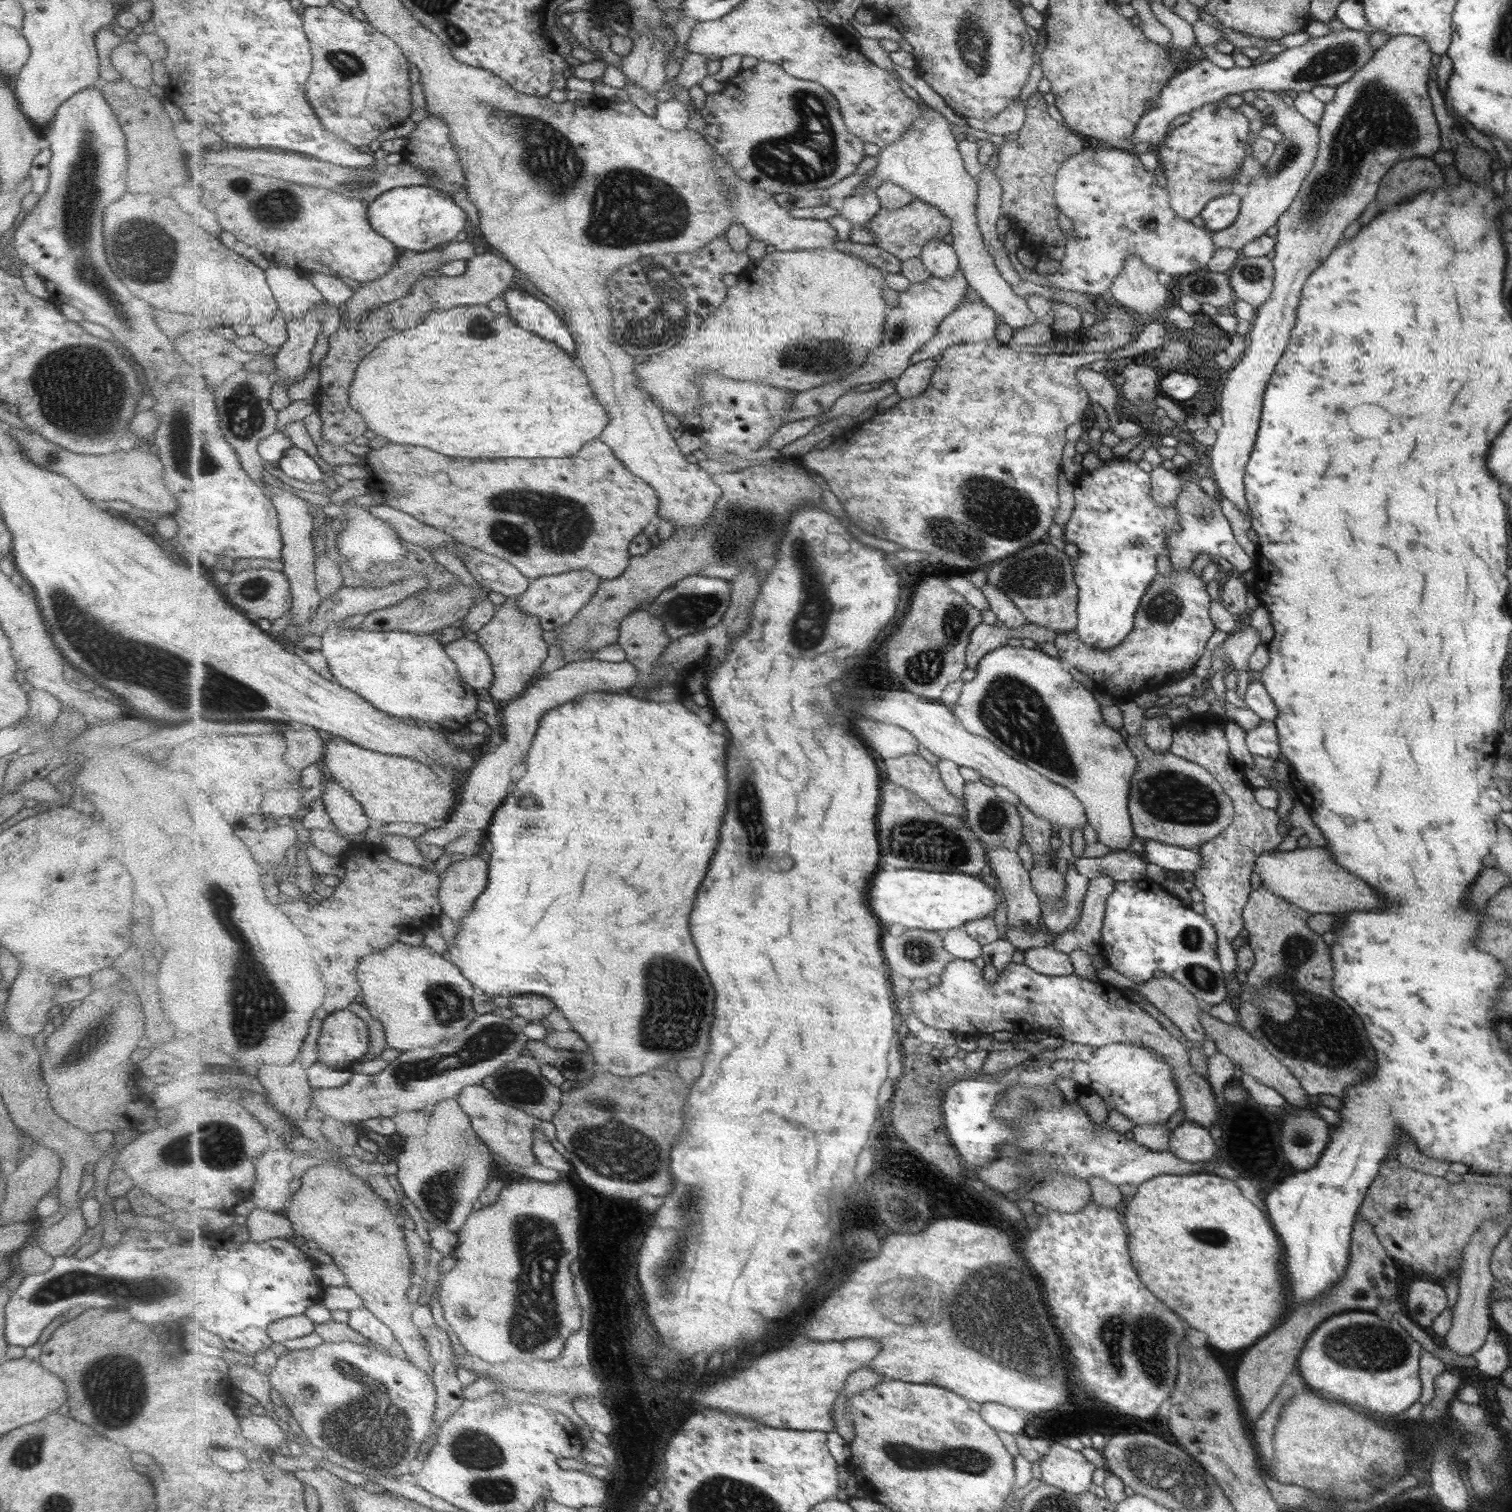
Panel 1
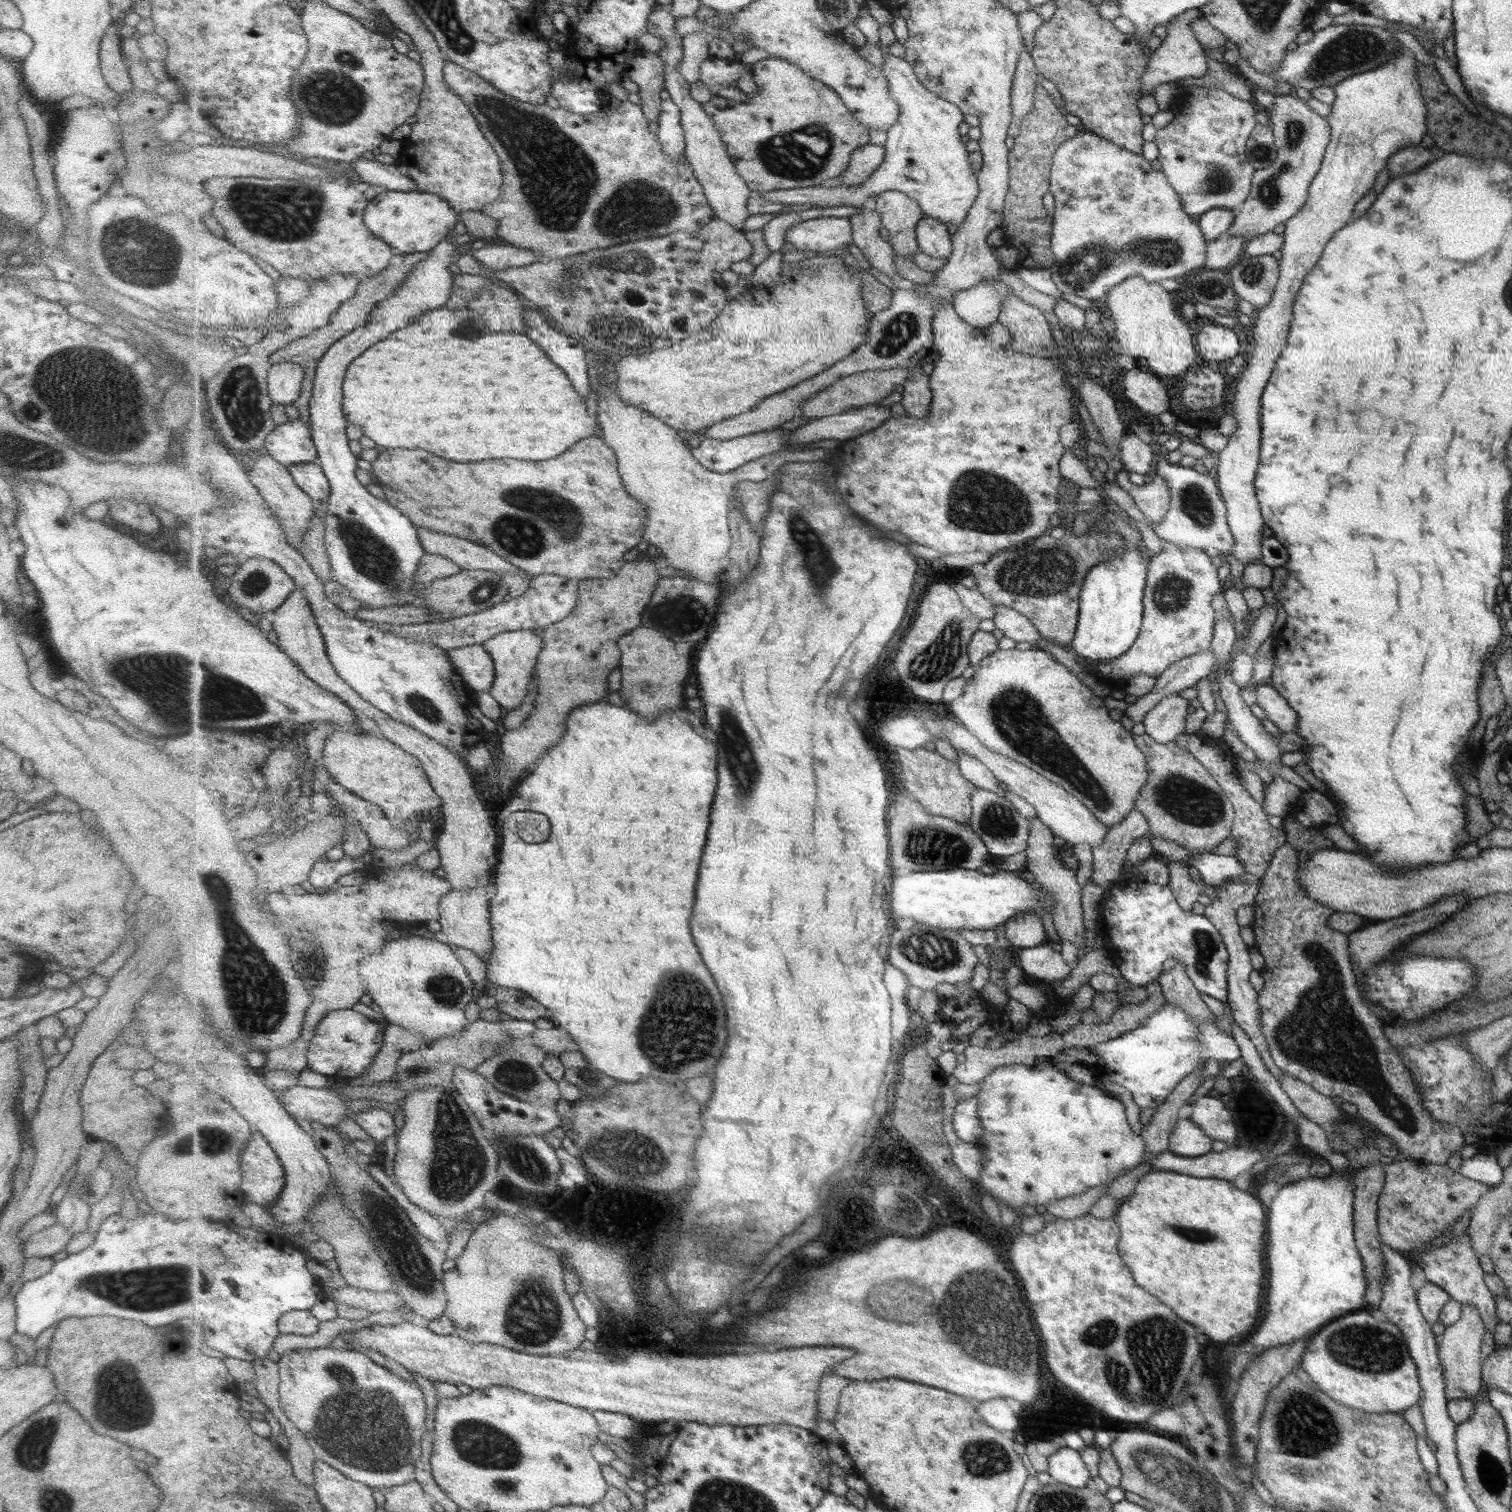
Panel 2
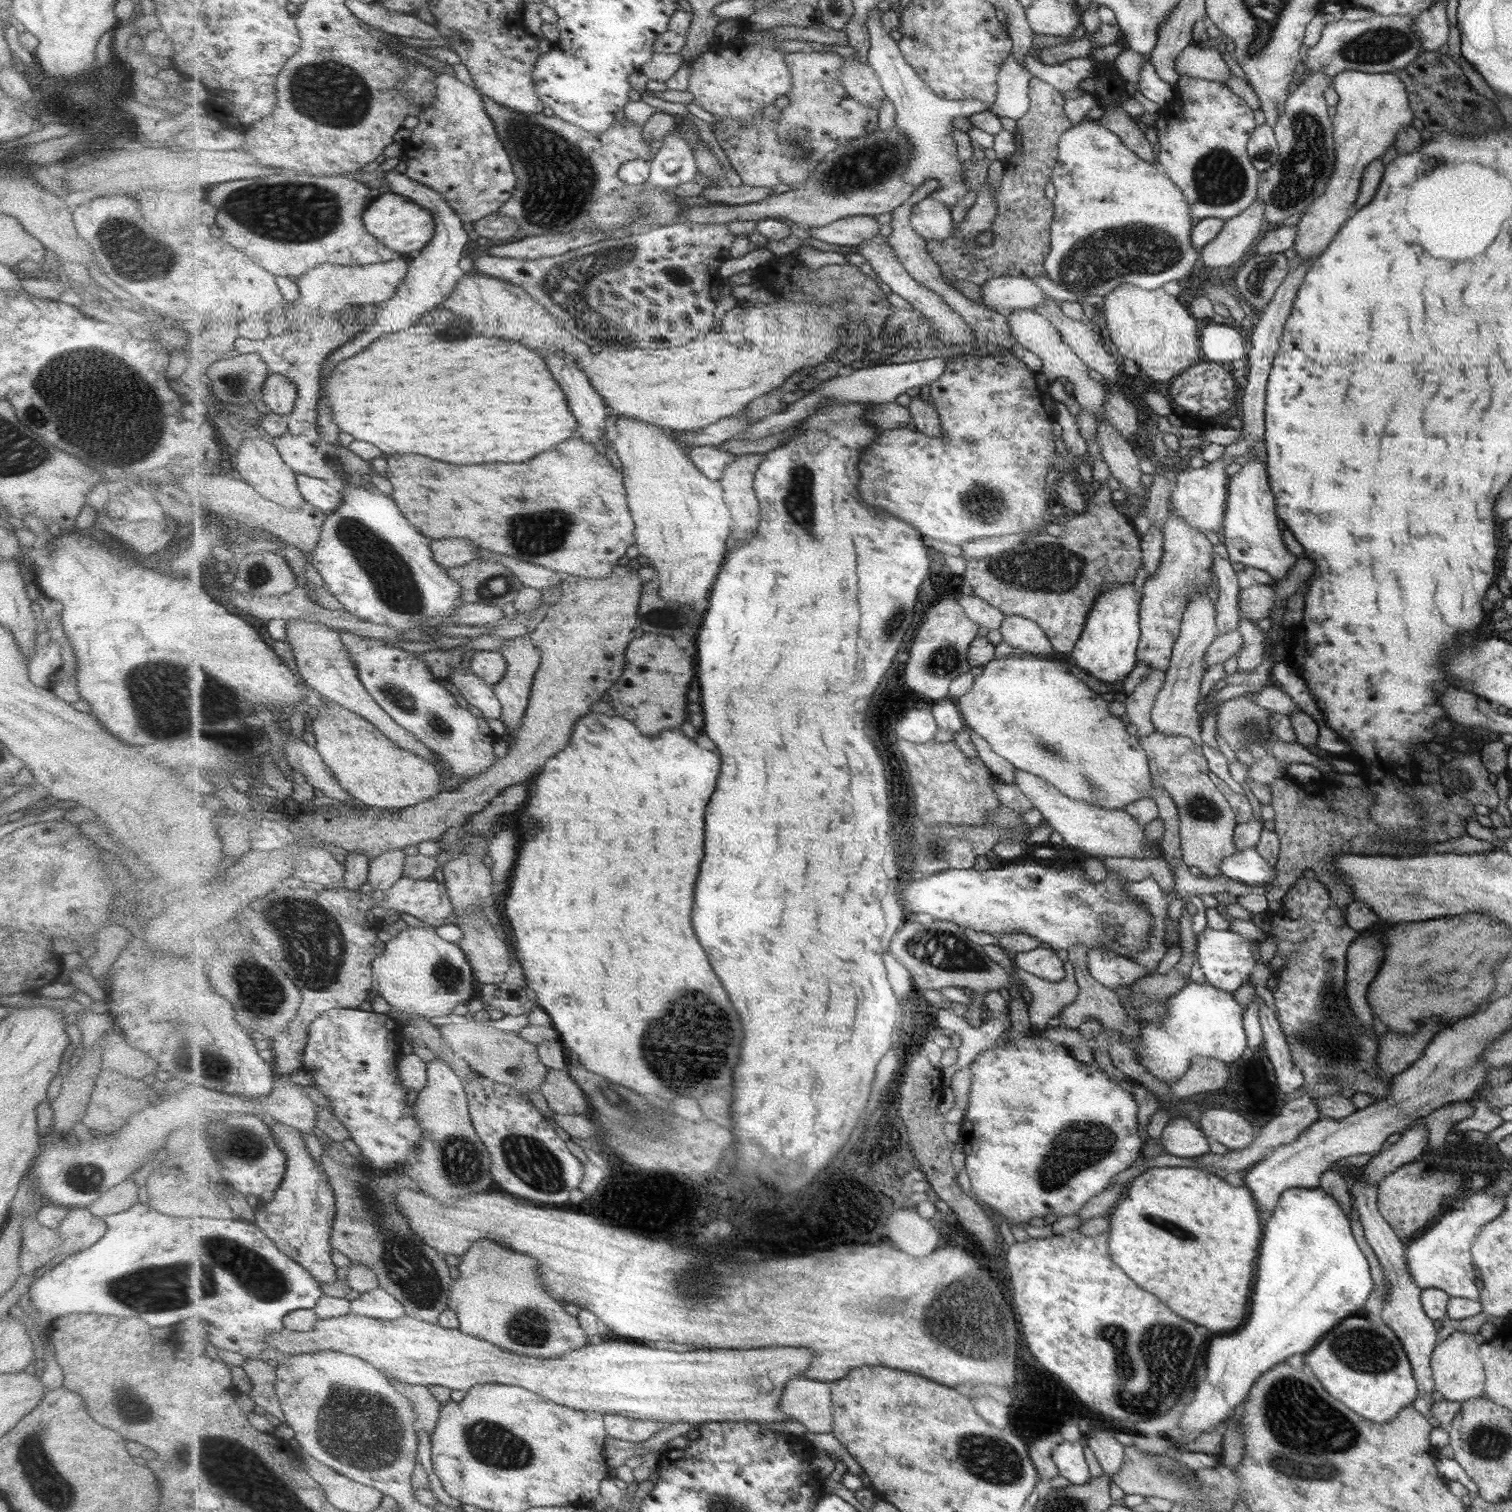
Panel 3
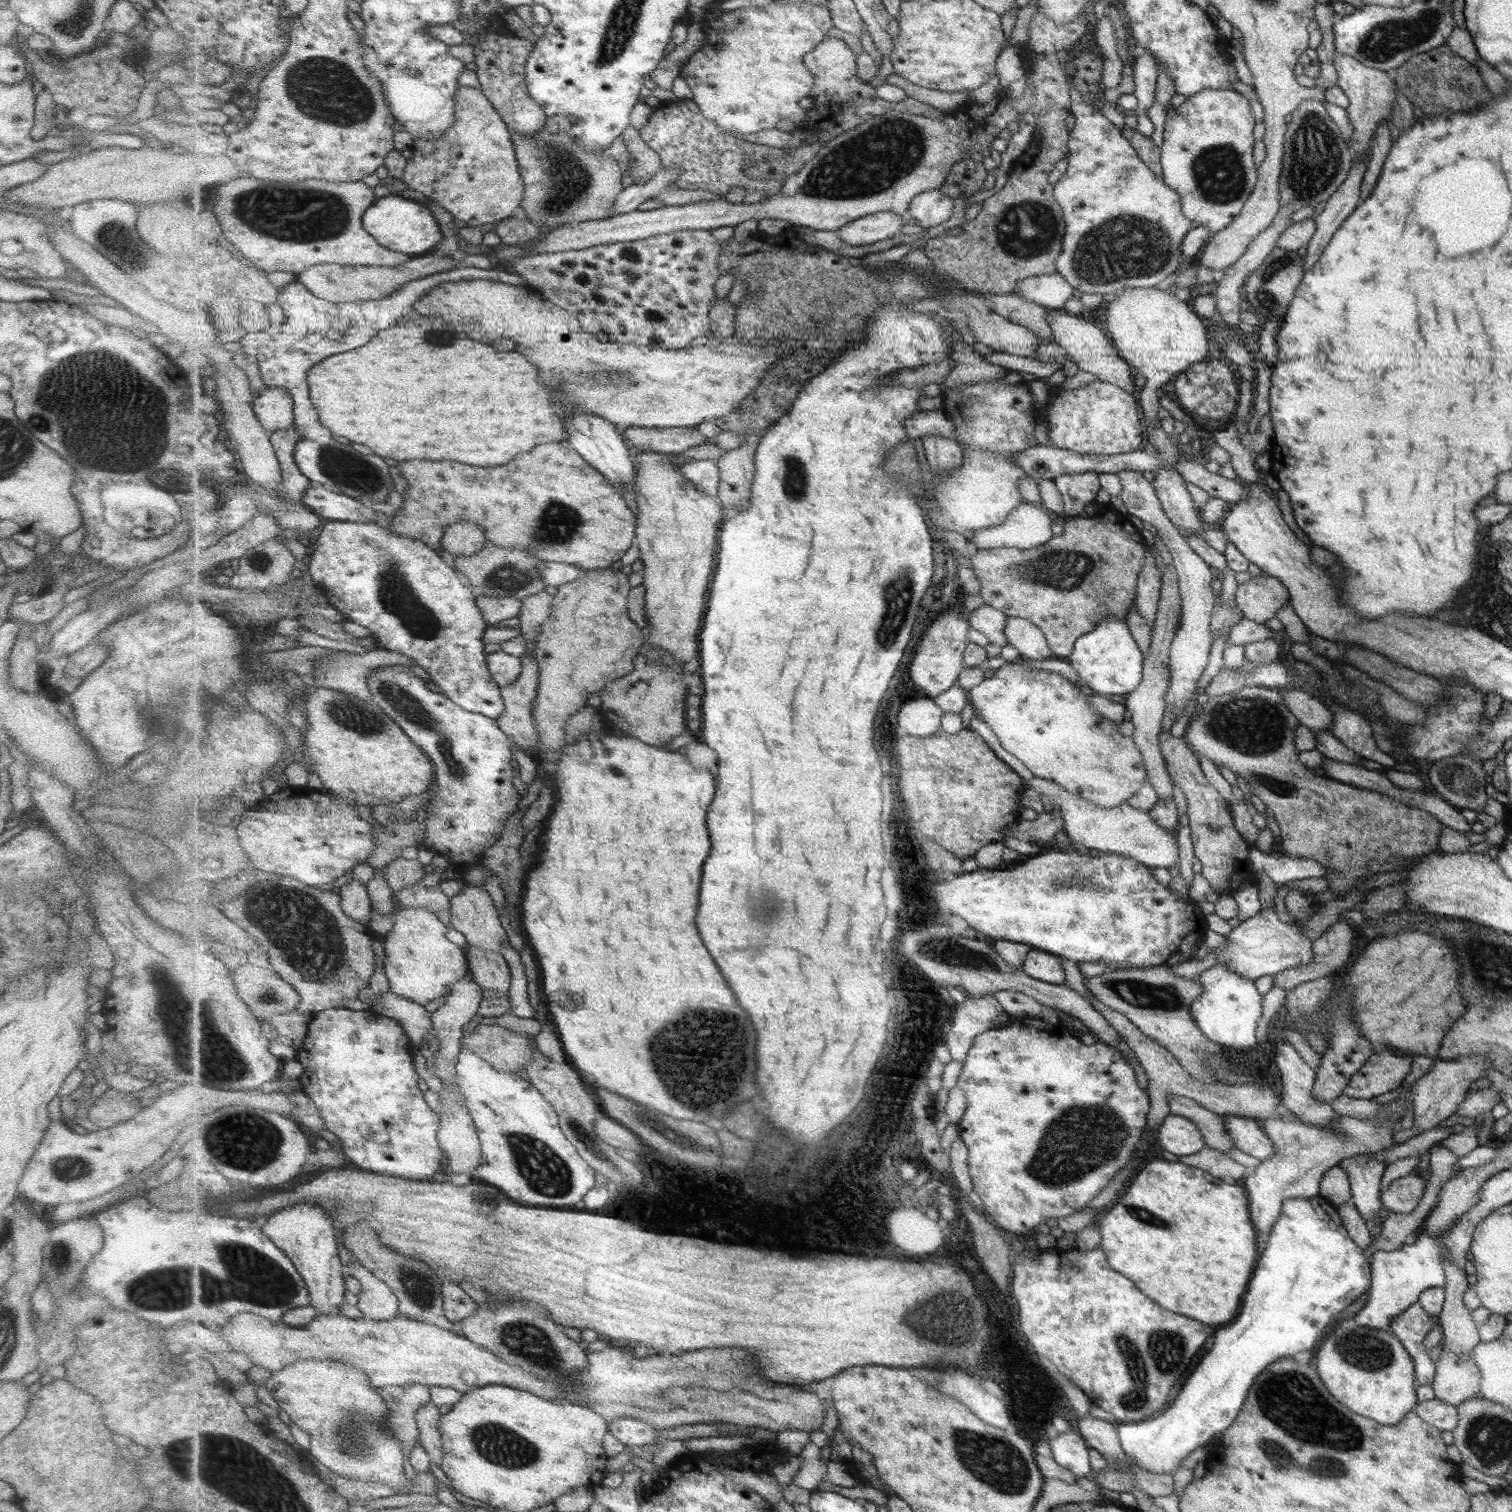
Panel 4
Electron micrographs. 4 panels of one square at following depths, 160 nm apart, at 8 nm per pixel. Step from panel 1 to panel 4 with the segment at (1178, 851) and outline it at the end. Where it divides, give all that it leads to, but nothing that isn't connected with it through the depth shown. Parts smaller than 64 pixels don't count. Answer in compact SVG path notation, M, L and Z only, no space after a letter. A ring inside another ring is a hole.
M1254 846L1251 848L1248 866L1252 867L1250 871L1255 877L1263 872L1277 888L1287 882L1303 878L1324 878L1324 874L1328 871L1315 861L1261 854Z

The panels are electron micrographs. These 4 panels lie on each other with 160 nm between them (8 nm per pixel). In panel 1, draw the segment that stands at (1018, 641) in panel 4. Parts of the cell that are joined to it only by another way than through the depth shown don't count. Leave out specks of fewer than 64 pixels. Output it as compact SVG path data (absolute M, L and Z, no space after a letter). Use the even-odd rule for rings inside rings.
M986 582L981 589L990 602L990 610L995 614L996 619L1001 622L1002 627L1011 629L1027 624L1022 612L997 586Z

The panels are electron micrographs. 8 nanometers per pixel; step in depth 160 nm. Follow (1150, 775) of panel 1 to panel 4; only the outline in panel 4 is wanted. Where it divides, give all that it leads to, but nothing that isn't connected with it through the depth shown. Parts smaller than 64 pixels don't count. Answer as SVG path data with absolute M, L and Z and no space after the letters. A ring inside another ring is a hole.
M1160 731L1158 734L1158 747L1172 784L1182 790L1185 797L1193 857L1201 864L1201 876L1215 892L1227 897L1235 894L1241 886L1256 885L1256 877L1250 871L1252 867L1248 866L1250 855L1247 853L1247 844L1233 828L1228 802L1201 773L1198 755L1190 749L1182 737L1173 737L1167 731Z

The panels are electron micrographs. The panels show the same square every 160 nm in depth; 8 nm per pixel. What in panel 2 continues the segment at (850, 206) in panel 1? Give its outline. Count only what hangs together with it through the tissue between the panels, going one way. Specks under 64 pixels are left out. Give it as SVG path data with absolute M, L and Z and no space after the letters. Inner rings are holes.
M874 205L863 207L863 211L850 216L854 230L853 241L864 252L872 266L893 280L895 288L918 291L919 284L898 274L894 265L895 250L892 244L881 238L882 215Z

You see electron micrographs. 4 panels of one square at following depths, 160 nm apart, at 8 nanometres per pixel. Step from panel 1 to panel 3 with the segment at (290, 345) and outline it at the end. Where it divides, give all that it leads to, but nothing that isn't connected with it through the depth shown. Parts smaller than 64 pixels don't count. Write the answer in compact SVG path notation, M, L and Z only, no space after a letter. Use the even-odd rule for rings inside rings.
M270 374L262 390L260 404L271 414L288 417L299 398L298 386L283 374Z

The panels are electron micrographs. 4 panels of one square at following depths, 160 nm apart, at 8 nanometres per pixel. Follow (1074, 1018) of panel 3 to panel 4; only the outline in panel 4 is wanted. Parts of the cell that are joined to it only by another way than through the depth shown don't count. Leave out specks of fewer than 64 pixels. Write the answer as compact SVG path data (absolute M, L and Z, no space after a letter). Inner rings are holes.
M1090 992L1090 1005L1108 1022L1110 1027L1116 1031L1127 1044L1129 1050L1135 1054L1135 1058L1139 1061L1148 1078L1147 1094L1150 1095L1150 1112L1147 1113L1148 1129L1150 1137L1156 1136L1156 1128L1160 1125L1162 1117L1170 1114L1167 1104L1167 1096L1181 1096L1194 1103L1201 1105L1205 1110L1213 1112L1217 1115L1231 1115L1234 1117L1243 1117L1247 1119L1253 1118L1273 1118L1273 1110L1275 1106L1281 1108L1281 1102L1277 1100L1277 1094L1271 1090L1259 1090L1255 1086L1225 1086L1225 1084L1216 1084L1215 1082L1205 1084L1191 1078L1175 1060L1175 1057L1167 1052L1162 1046L1159 1046L1152 1038L1145 1036L1134 1024L1131 1024L1119 1012L1105 1006L1098 998Z

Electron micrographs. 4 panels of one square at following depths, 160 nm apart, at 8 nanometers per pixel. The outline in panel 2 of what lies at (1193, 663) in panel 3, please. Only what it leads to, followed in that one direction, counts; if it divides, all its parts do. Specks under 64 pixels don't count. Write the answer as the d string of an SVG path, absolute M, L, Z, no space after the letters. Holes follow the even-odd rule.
M1178 693L1170 694L1160 700L1149 712L1145 713L1142 724L1144 726L1144 733L1150 735L1157 743L1171 742L1178 735L1183 733L1183 726L1185 716L1191 710L1188 705L1189 700L1181 699Z

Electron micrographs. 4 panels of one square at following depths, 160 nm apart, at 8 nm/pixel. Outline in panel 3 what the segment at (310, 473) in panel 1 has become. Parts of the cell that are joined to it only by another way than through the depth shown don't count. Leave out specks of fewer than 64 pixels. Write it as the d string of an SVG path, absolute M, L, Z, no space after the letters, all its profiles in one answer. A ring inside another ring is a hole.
M297 474L297 481L306 502L322 508L327 514L342 505L342 492L336 484L306 474Z

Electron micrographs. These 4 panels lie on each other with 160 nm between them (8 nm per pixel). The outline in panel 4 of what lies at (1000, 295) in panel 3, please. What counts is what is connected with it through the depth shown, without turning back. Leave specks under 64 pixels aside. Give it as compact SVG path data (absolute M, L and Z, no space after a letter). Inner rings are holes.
M1056 272L1022 278L1022 281L1018 282L1017 289L1013 290L1013 293L1016 296L1020 296L1023 300L1032 302L1041 308L1053 310L1061 309L1064 302L1068 298L1073 297L1072 287Z

